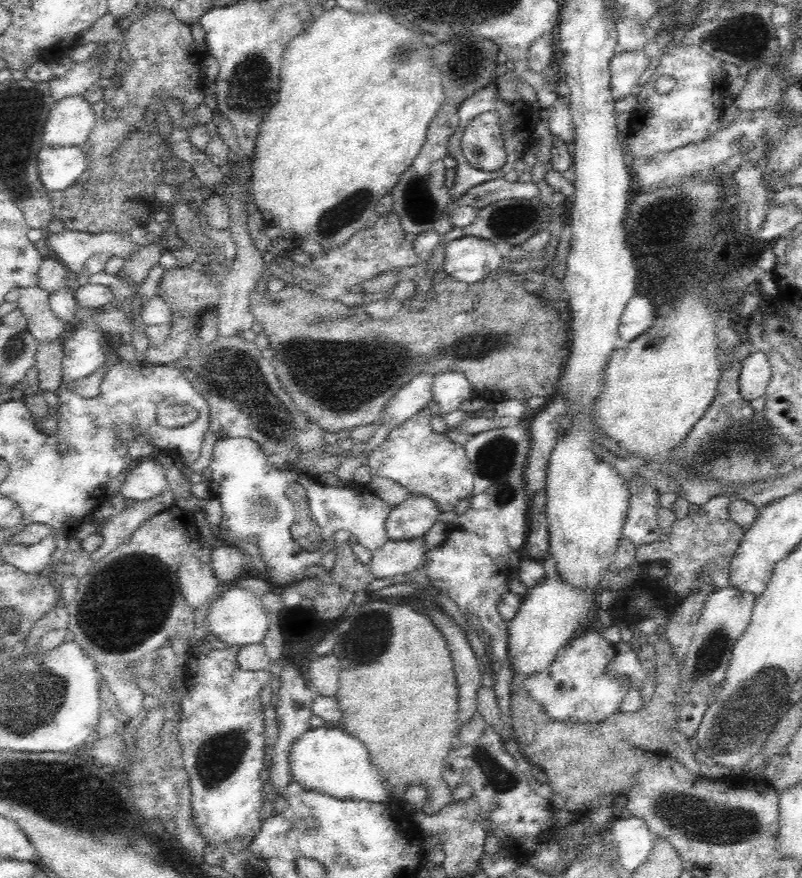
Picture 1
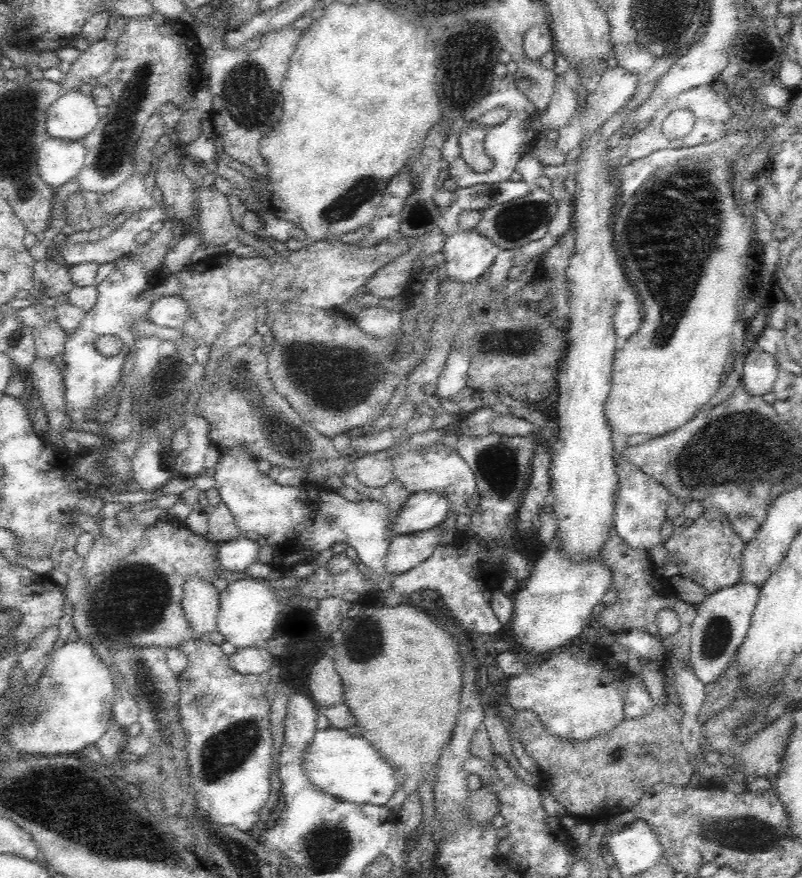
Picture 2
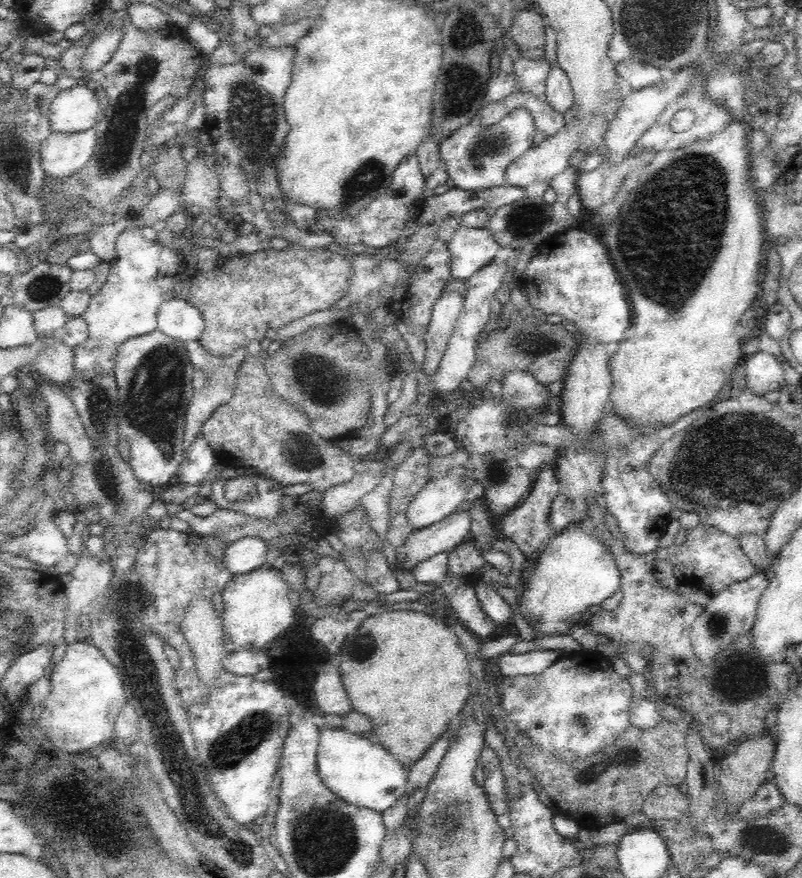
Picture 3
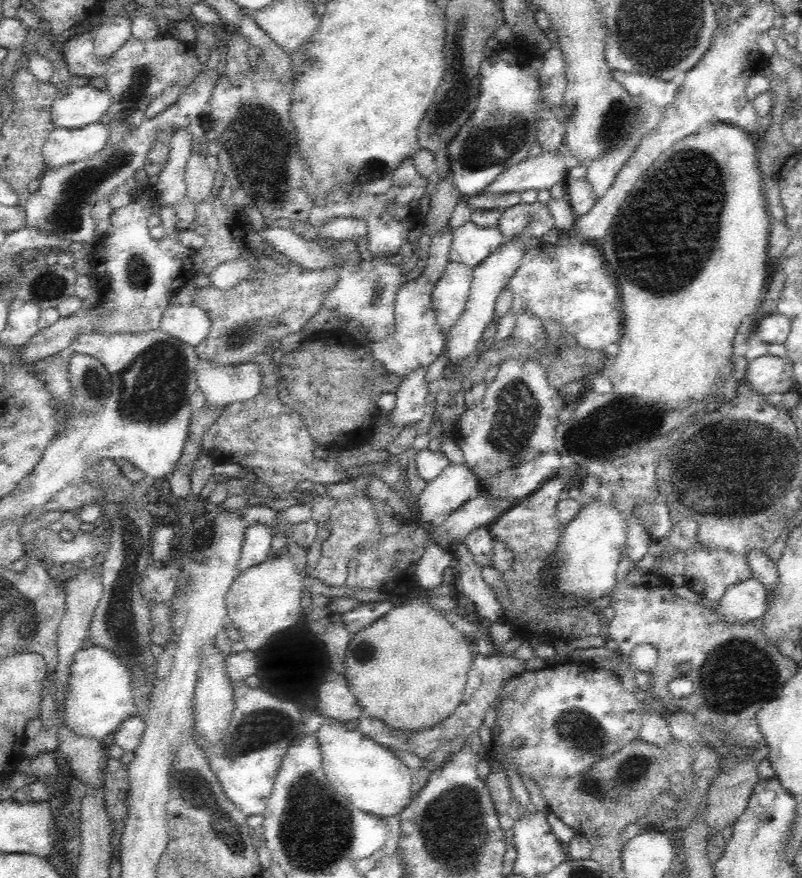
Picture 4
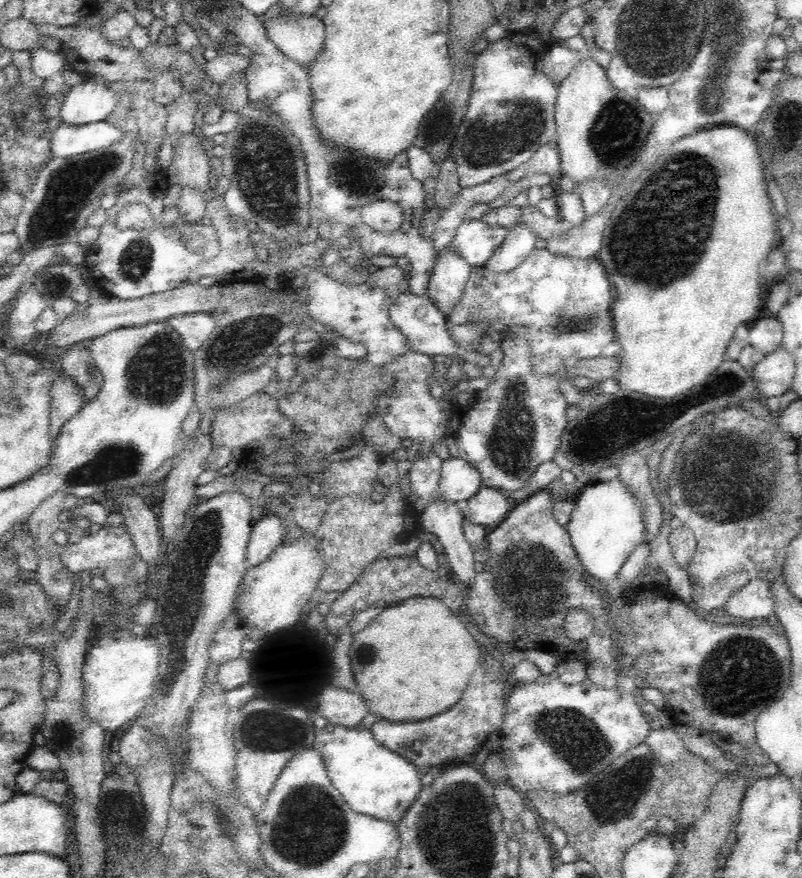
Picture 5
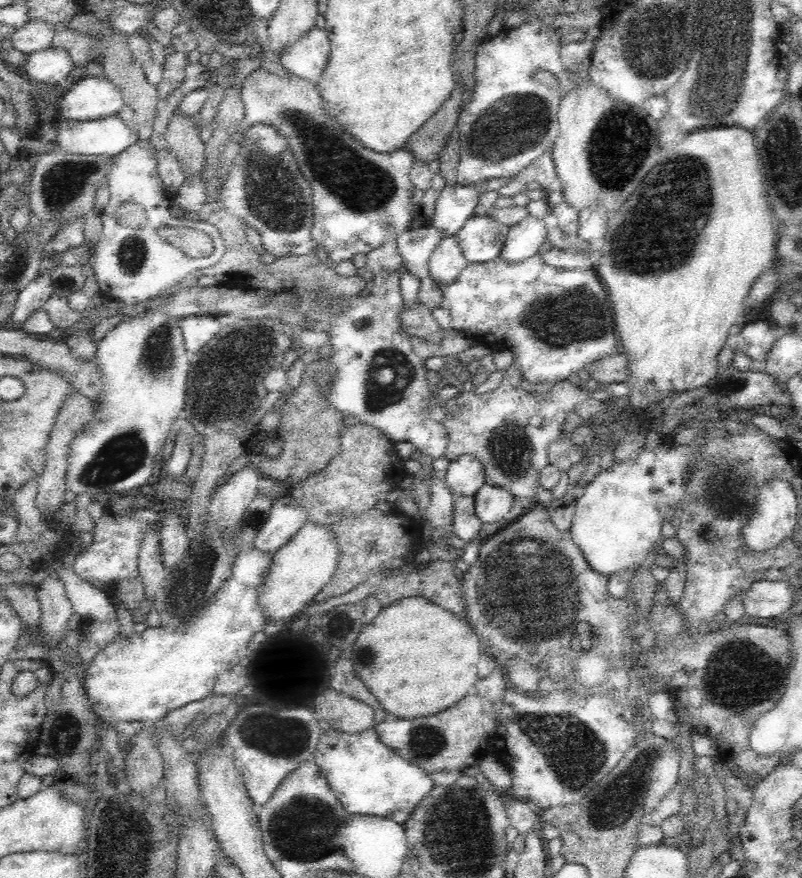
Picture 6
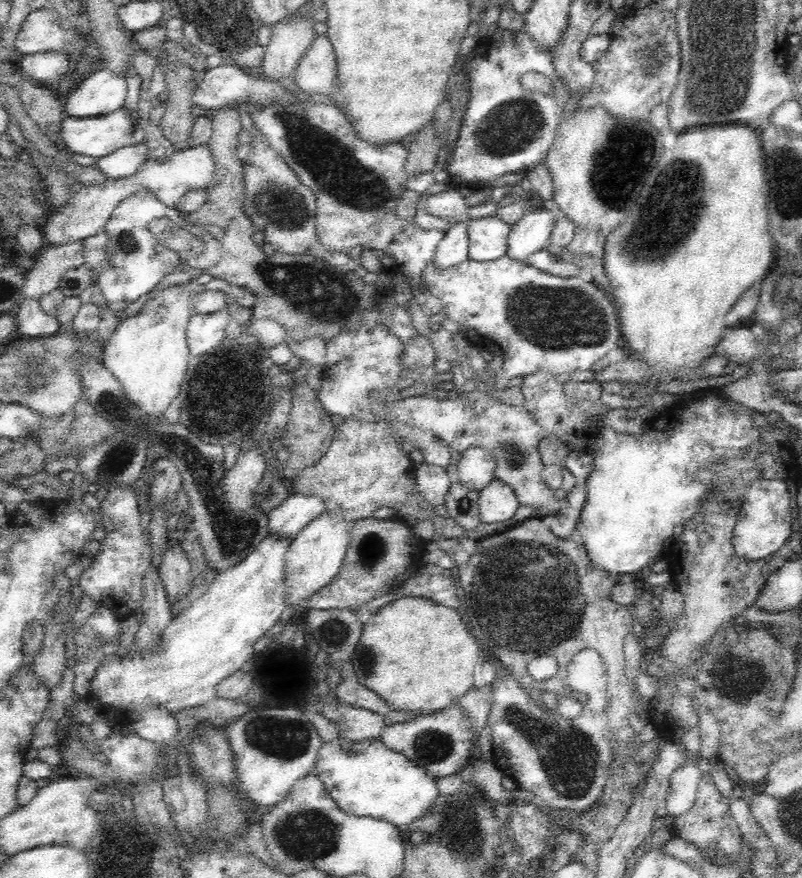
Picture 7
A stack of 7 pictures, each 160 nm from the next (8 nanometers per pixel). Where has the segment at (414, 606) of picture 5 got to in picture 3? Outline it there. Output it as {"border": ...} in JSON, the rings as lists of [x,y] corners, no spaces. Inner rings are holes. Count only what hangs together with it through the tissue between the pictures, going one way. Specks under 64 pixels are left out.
{"border":[[[402,606],[383,608],[367,616],[356,632],[347,635],[345,640],[340,652],[342,664],[338,670],[353,710],[370,719],[380,744],[398,762],[409,768],[448,730],[450,718],[457,718],[458,712],[464,708],[470,696],[469,685],[473,681],[469,658],[449,624],[440,620],[435,612]]]}

